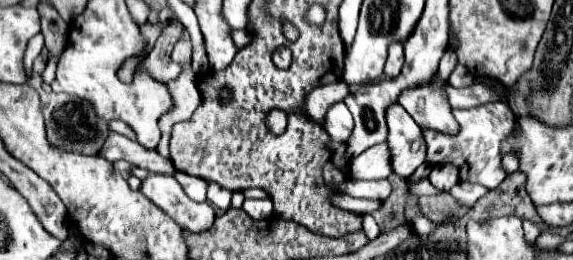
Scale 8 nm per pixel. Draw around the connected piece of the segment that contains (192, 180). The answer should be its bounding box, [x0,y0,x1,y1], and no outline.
[175,172,207,202]

